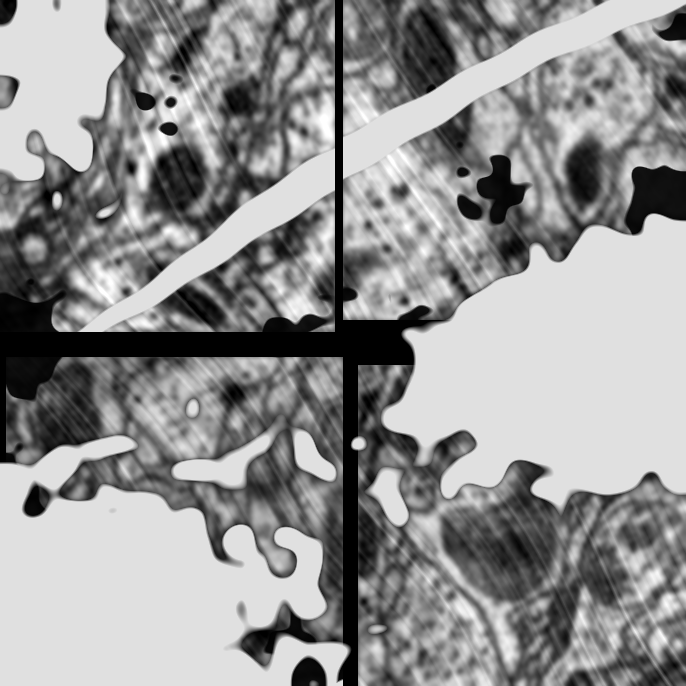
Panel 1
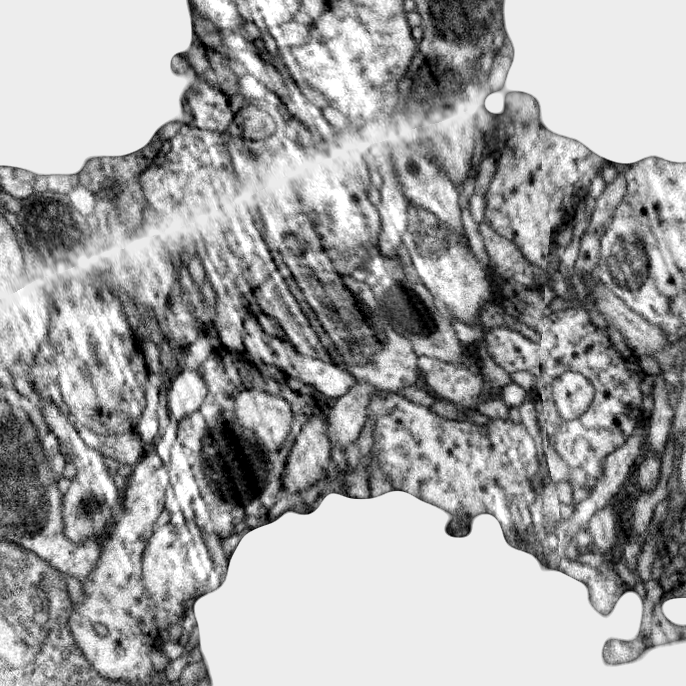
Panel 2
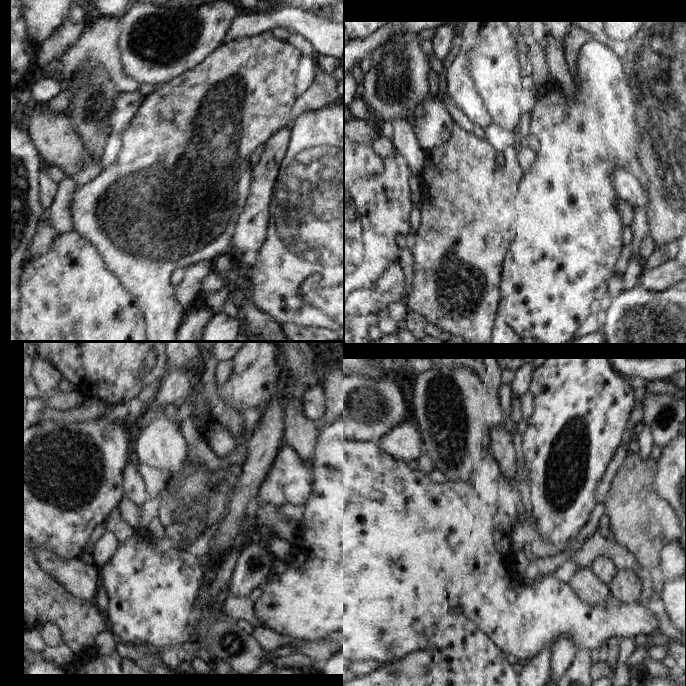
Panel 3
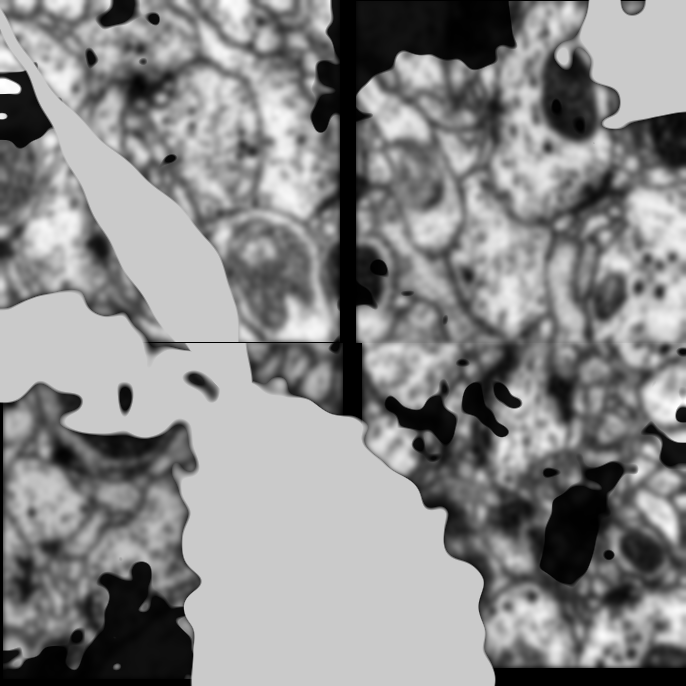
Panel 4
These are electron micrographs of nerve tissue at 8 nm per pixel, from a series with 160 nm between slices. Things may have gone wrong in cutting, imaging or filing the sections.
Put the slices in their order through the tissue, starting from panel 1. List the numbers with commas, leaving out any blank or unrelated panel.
1, 3, 2, 4

